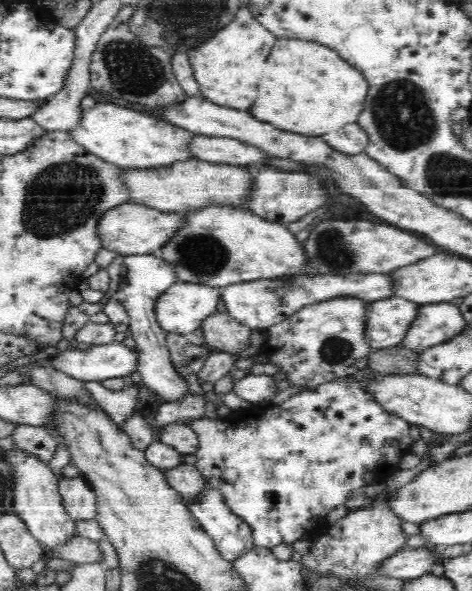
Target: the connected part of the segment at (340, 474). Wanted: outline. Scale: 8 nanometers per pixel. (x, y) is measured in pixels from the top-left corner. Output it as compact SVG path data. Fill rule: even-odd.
M365 367L358 373L350 374L350 376L342 376L341 378L320 384L320 386L304 389L295 396L290 396L288 400L284 400L282 404L269 404L268 408L262 414L249 412L247 419L211 420L204 418L198 420L196 423L190 424L191 428L200 437L200 448L196 452L196 468L208 477L208 486L210 486L210 489L218 489L221 492L224 503L232 509L232 512L235 512L242 519L247 520L248 524L252 525L254 544L256 546L273 548L281 542L294 544L296 546L303 545L313 534L326 525L326 516L330 516L337 506L345 504L351 496L352 490L367 484L386 481L391 474L394 474L399 469L398 463L400 459L410 452L414 440L410 436L411 424L395 413L389 412L378 401L377 394L372 390L372 388L376 388L376 384L382 383L385 378L382 373L377 372L374 368ZM224 470L236 470L238 472L237 480L234 480L234 482L225 481L222 478Z

